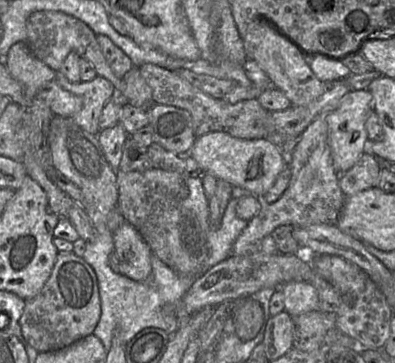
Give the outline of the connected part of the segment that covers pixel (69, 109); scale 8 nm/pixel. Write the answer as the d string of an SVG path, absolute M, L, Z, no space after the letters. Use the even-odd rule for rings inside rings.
M55 78L41 87L38 98L43 100L55 115L73 117L82 109L82 100L62 88Z

